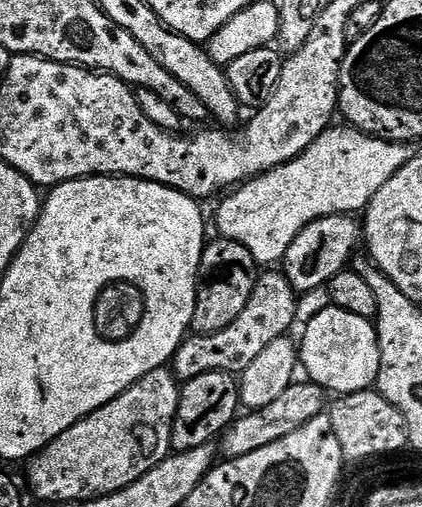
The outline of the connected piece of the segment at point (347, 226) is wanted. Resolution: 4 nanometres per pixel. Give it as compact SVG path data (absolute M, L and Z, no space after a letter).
M329 215L309 223L306 228L288 245L284 260L284 274L294 286L295 291L311 291L317 287L326 287L336 277L336 273L347 270L348 264L355 258L358 243L360 247L360 223L350 215Z

